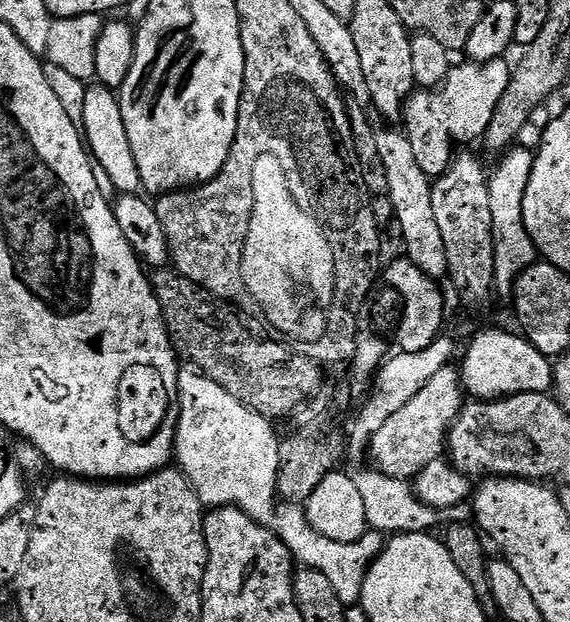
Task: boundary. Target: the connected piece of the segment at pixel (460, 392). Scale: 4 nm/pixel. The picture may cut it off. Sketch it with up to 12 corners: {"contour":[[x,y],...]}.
{"contour":[[447,367],[371,436],[374,469],[415,479],[466,404]]}

